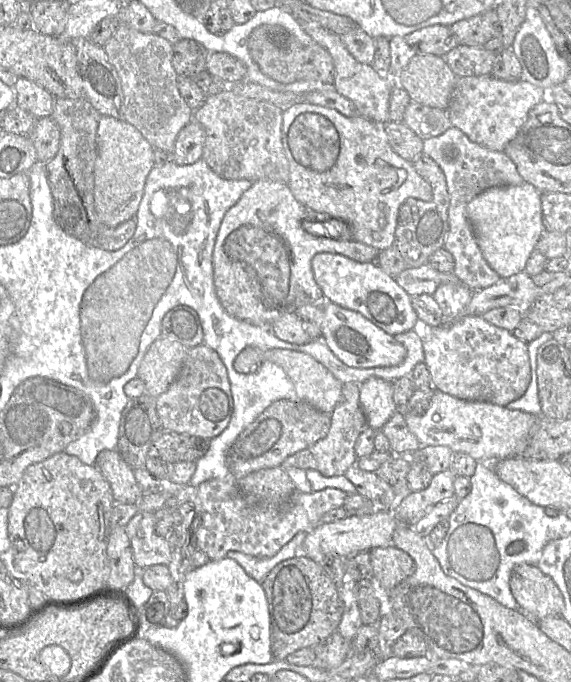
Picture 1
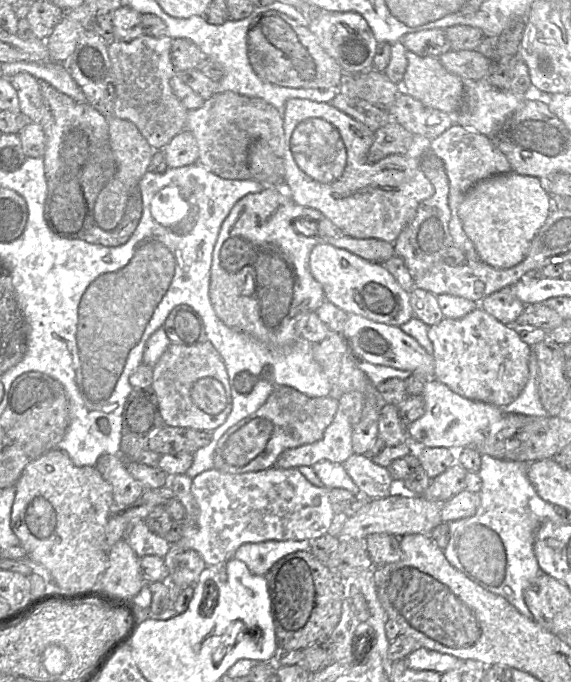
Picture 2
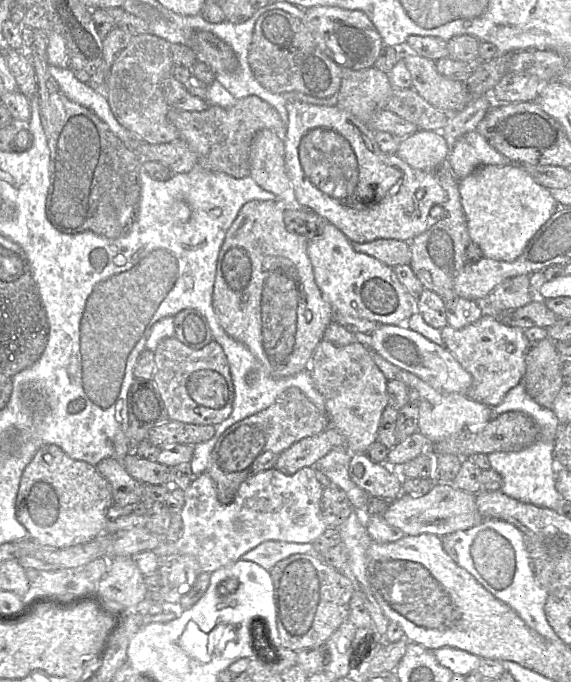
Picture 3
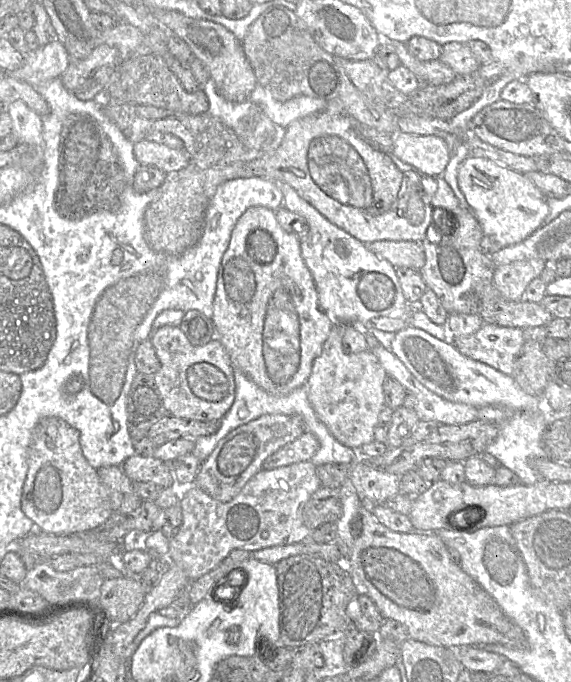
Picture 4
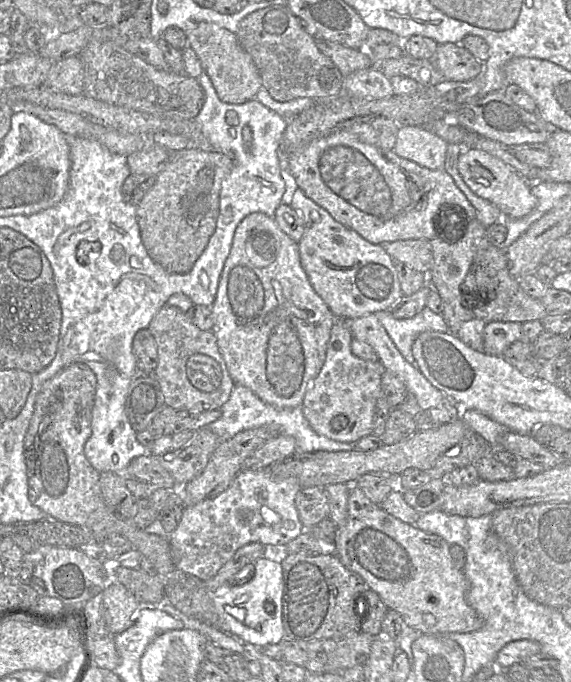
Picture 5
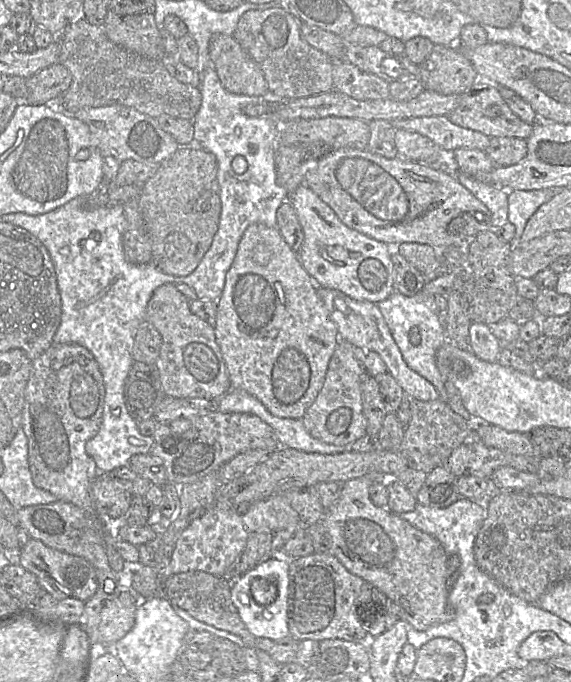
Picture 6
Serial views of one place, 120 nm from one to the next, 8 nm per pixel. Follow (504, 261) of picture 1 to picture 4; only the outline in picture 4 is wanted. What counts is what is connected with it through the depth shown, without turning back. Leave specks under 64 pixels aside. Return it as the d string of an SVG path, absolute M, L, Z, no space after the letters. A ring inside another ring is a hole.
M469 155L458 168L458 186L473 210L483 234L493 236L502 247L524 241L545 224L549 214L547 197L525 175L489 158Z

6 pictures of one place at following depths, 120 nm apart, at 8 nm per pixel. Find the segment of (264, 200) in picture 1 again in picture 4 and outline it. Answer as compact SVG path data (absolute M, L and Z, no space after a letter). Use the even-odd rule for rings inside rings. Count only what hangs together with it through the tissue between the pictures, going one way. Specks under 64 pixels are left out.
M253 206L247 209L238 219L218 270L216 293L213 301L212 322L217 338L226 349L235 370L243 372L256 385L273 395L285 395L293 390L306 386L311 375L314 361L320 355L335 321L319 305L319 298L311 272L301 254L301 240L294 234L286 232L278 223L275 211L264 206ZM375 241L367 248L386 259L395 268L410 268L420 271L425 264L422 244L415 241Z

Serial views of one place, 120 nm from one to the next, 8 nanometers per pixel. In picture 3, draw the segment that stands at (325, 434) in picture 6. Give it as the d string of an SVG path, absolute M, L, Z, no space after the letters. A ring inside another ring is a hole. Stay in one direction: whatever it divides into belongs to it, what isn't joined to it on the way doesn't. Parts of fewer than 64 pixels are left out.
M322 340L317 348L315 349L312 360L310 363L310 373L313 380L313 383L316 387L316 389L319 391L319 393L323 396L325 400L325 412L329 418L330 426L334 427L345 439L345 447L352 453L366 453L369 447L374 444L377 441L377 432L380 425L380 420L382 417L382 413L384 409L388 406L388 396L387 396L387 378L384 376L384 374L381 372L381 370L377 367L375 362L372 359L370 349L358 342L355 342L353 344L347 345L347 346L336 346L335 344Z

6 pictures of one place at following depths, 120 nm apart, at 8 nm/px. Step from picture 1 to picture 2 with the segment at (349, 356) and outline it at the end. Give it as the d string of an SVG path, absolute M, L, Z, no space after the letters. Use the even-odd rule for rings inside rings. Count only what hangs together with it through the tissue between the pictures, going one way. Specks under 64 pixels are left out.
M348 315L342 336L360 361L420 373L420 375L433 378L433 355L429 355L414 338L403 332L400 327L377 323L359 315Z

